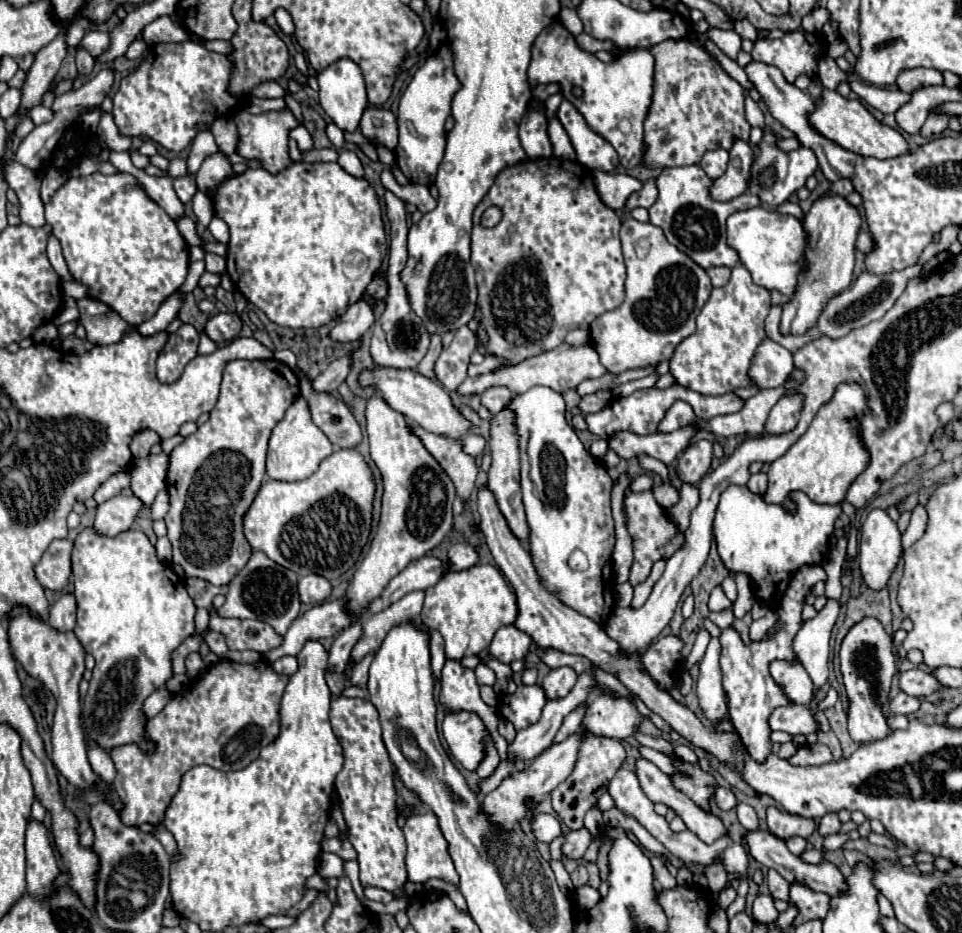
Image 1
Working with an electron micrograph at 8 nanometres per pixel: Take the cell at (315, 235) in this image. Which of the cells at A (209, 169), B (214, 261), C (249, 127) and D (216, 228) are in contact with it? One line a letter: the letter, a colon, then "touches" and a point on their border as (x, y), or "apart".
A: touches (220, 183)
B: touches (225, 265)
C: touches (275, 172)
D: touches (227, 225)

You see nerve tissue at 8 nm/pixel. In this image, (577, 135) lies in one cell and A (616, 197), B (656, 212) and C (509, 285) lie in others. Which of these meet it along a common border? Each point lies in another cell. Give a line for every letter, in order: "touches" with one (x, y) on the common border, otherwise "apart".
A: touches (605, 170)
B: apart
C: touches (584, 164)

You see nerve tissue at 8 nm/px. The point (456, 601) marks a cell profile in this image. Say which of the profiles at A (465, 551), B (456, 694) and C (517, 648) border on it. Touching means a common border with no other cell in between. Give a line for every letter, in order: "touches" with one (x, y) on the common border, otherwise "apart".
A: touches (464, 568)
B: touches (453, 658)
C: touches (497, 630)

